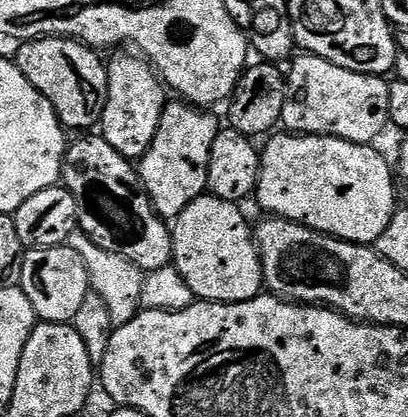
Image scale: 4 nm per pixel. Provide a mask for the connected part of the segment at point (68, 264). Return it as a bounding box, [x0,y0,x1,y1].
[19,246,91,324]

